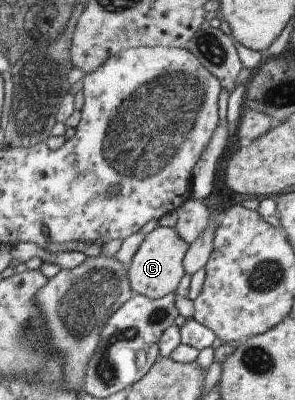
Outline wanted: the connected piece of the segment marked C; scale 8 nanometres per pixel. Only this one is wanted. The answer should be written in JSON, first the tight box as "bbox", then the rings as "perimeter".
{"bbox":[127,227,188,299],"perimeter":[[[157,227],[145,234],[138,246],[127,270],[128,284],[133,294],[144,295],[151,299],[159,299],[174,293],[184,272],[182,261],[188,245],[174,232],[173,227]]]}

